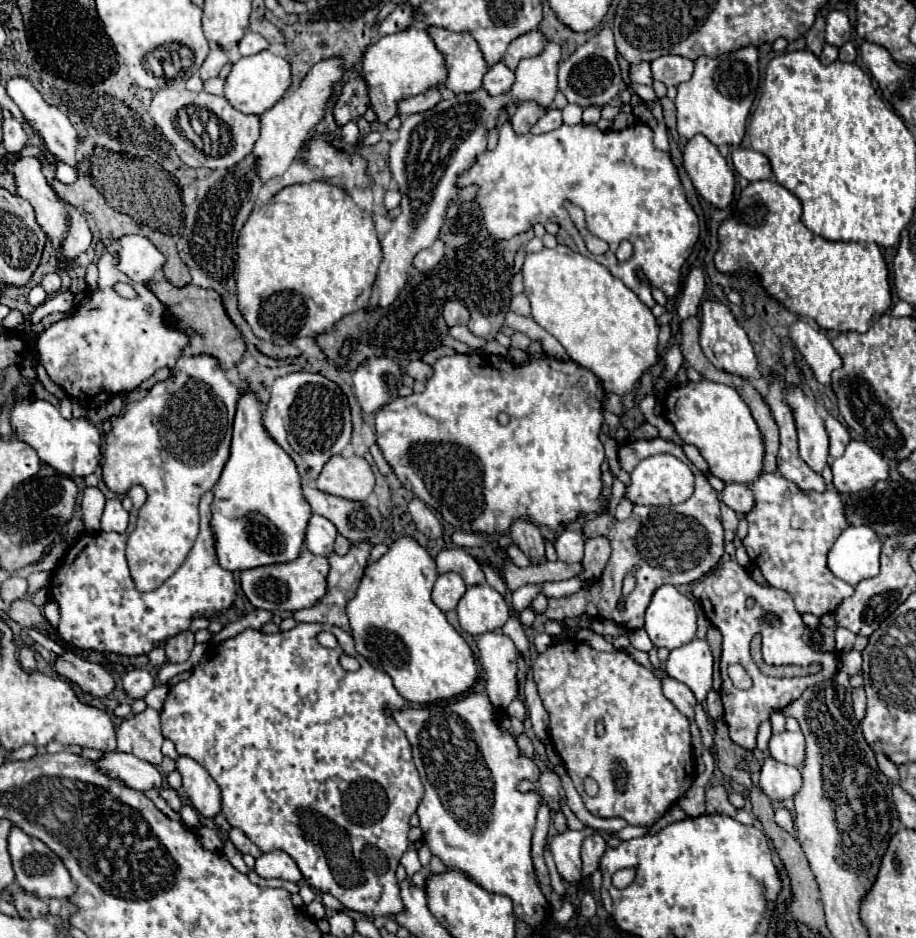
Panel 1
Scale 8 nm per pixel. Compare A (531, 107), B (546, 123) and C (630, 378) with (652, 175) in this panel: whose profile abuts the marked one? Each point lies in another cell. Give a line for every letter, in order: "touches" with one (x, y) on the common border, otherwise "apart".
A: touches (517, 132)
B: touches (547, 132)
C: touches (615, 276)

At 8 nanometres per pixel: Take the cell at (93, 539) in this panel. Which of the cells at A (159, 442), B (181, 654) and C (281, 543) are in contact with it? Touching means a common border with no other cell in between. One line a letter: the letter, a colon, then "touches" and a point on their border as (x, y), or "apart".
A: touches (134, 529)
B: touches (175, 636)
C: touches (214, 536)

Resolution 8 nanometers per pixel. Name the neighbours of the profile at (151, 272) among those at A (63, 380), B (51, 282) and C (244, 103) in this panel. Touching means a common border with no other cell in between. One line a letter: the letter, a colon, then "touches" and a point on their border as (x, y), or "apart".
A: touches (124, 272)
B: apart
C: apart

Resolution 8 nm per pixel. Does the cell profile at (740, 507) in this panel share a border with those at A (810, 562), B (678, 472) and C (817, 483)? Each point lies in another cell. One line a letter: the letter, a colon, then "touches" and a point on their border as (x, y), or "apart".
A: touches (754, 501)
B: apart
C: apart

